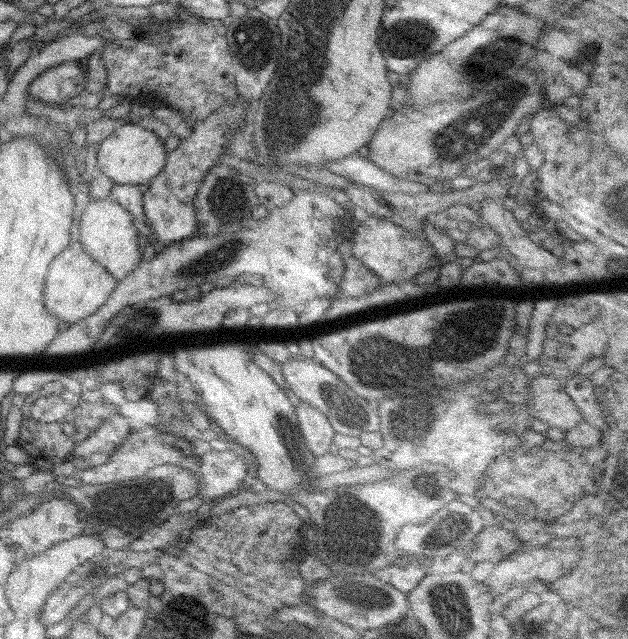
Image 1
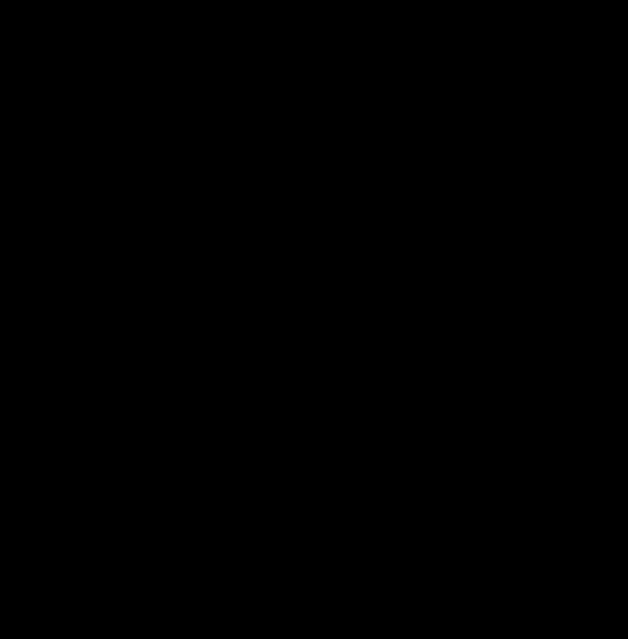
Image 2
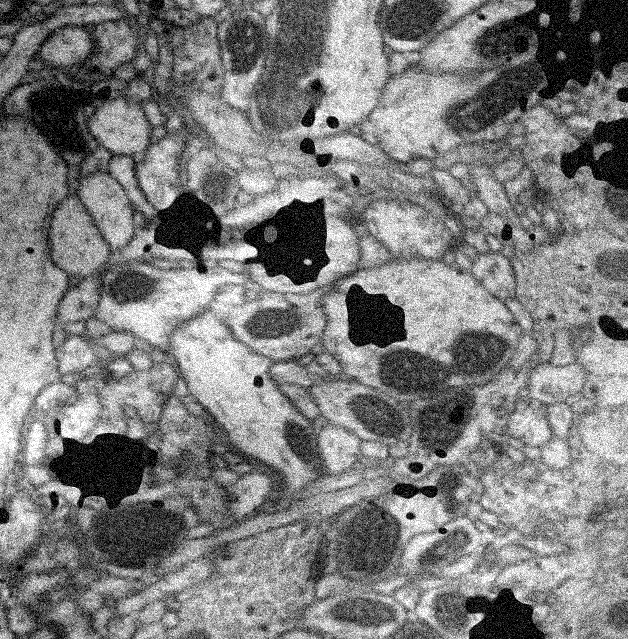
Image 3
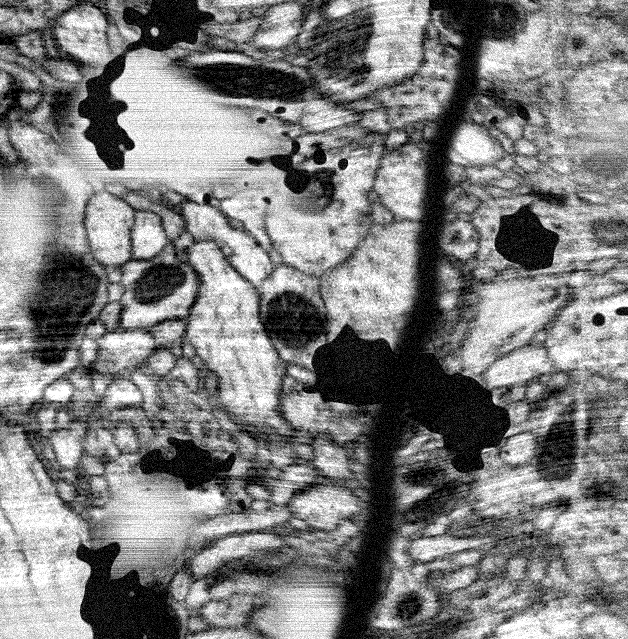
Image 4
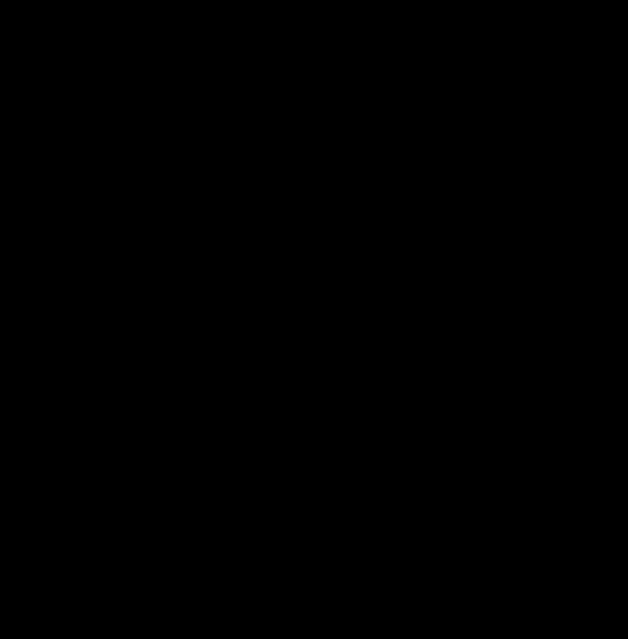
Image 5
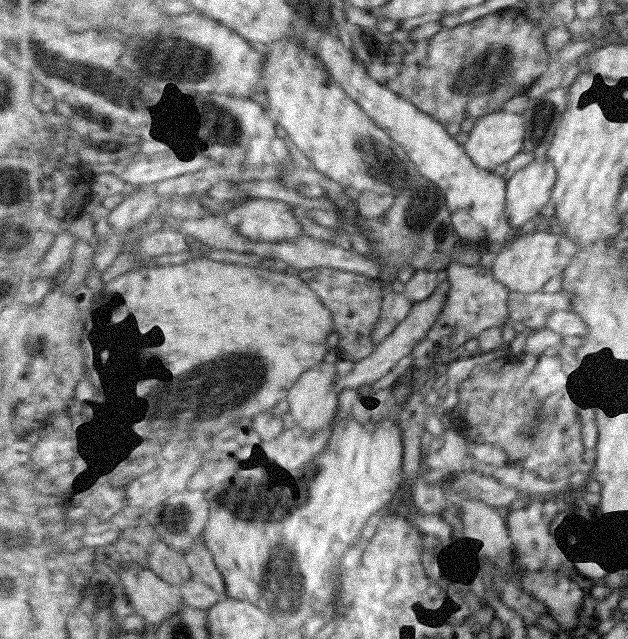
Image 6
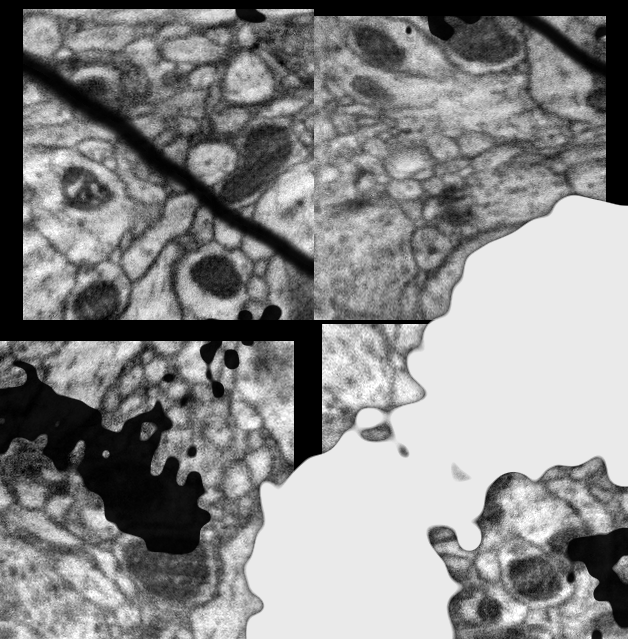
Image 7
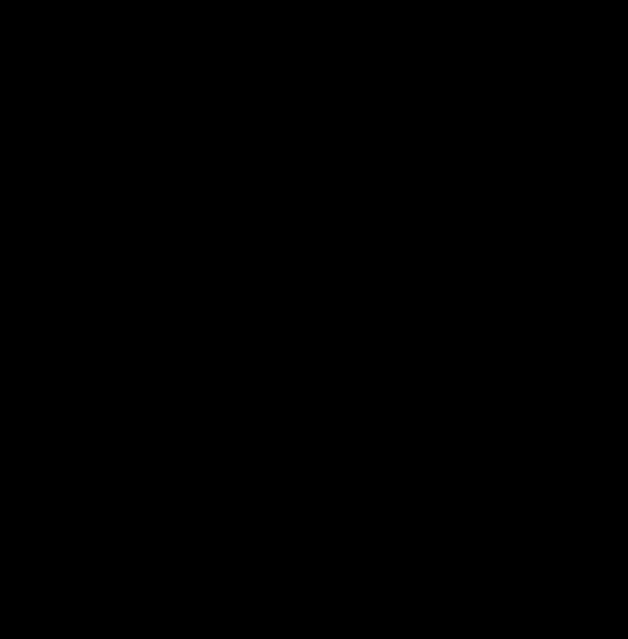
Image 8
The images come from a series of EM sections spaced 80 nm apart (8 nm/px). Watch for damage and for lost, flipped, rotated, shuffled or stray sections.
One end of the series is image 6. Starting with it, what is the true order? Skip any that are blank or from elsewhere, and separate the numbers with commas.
6, 1, 3, 7, 4

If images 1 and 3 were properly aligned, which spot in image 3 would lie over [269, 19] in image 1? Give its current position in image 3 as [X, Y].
[260, 14]

